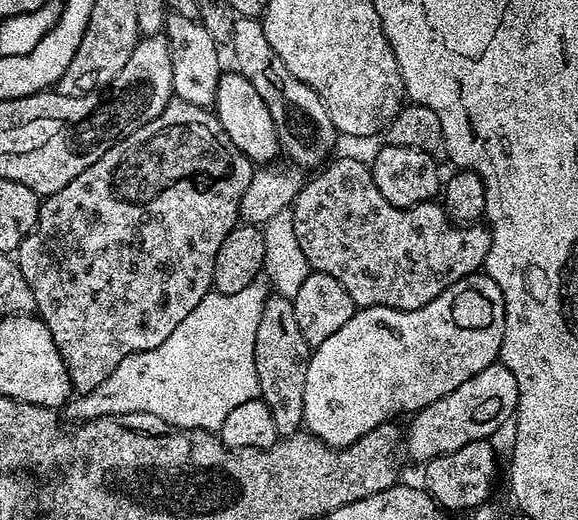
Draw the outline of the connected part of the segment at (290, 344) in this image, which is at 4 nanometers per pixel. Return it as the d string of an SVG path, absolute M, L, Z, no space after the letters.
M277 293L265 298L262 321L258 323L254 345L254 365L260 386L258 395L274 417L277 436L294 435L304 427L309 354L310 348L306 337L302 337L302 329L298 329L298 317L294 313L292 299L284 298Z

